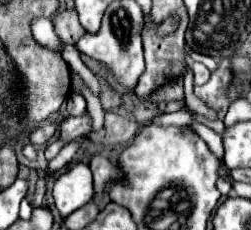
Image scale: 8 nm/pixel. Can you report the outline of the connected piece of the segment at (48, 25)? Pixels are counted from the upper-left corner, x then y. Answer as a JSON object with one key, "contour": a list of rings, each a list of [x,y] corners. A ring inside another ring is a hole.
{"contour":[[[33,18],[31,32],[33,32],[33,38],[39,44],[43,44],[43,46],[47,46],[47,48],[61,53],[61,40],[55,33],[51,19]]]}

